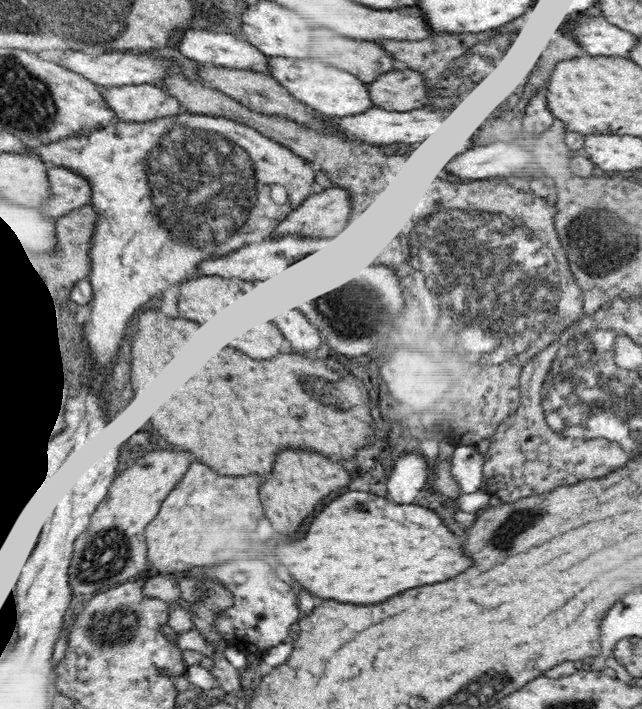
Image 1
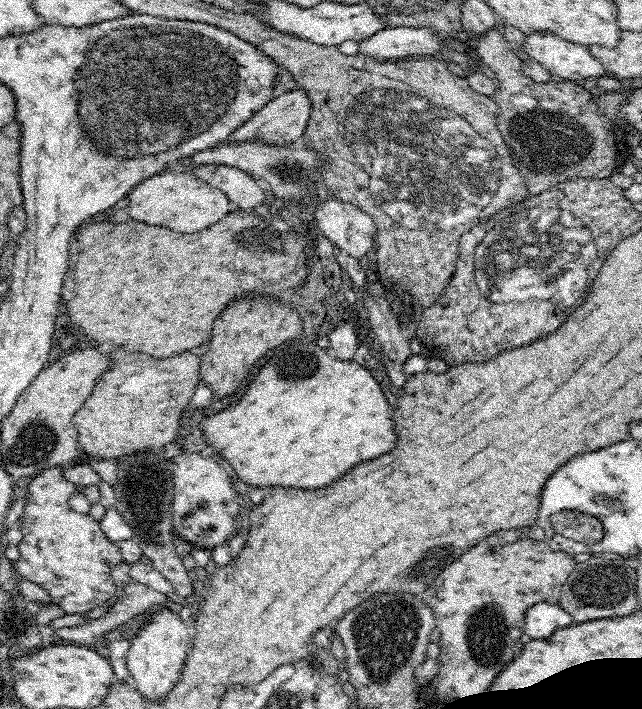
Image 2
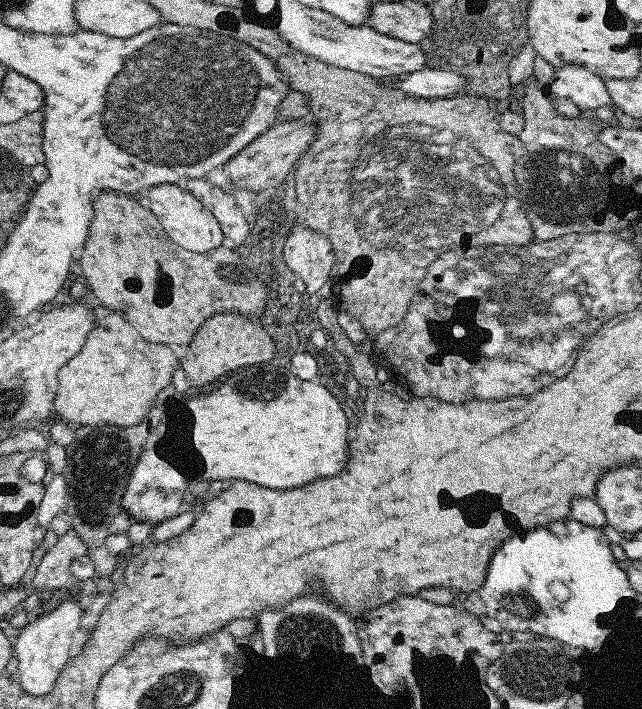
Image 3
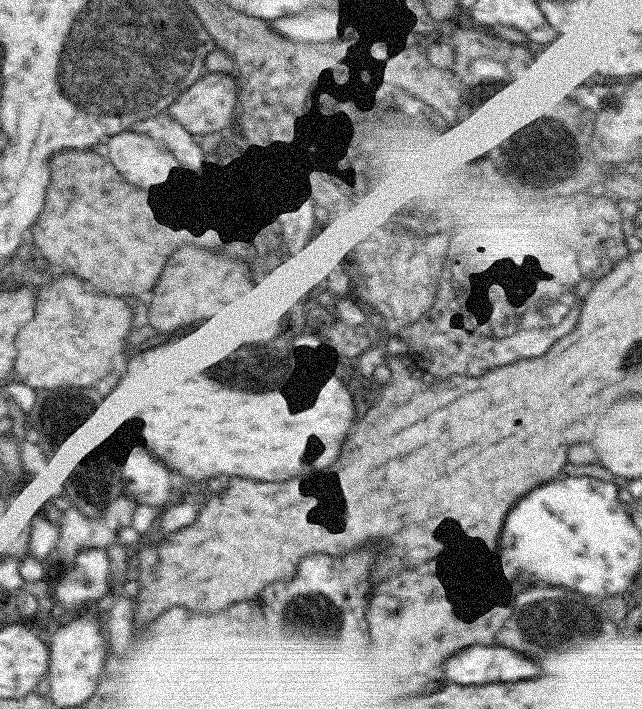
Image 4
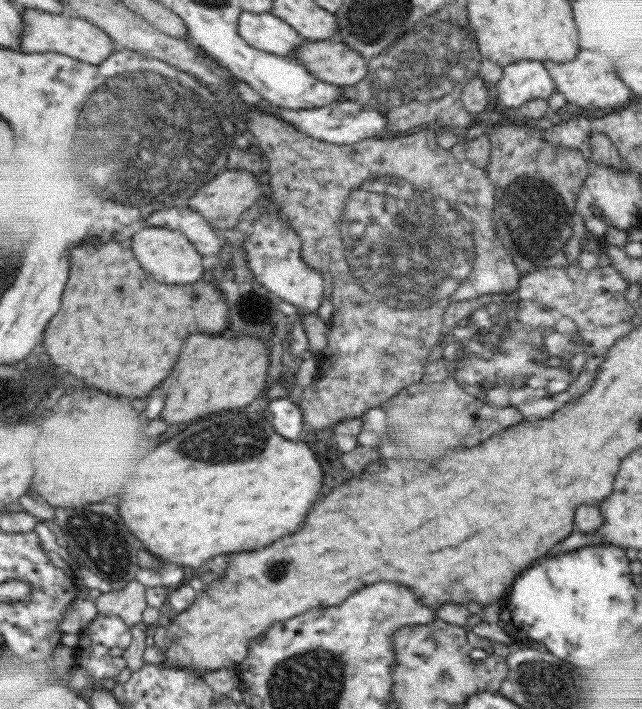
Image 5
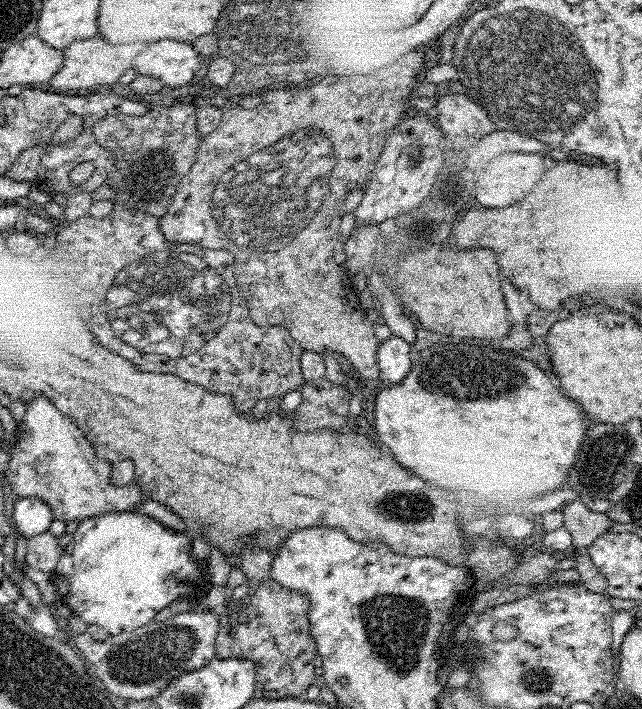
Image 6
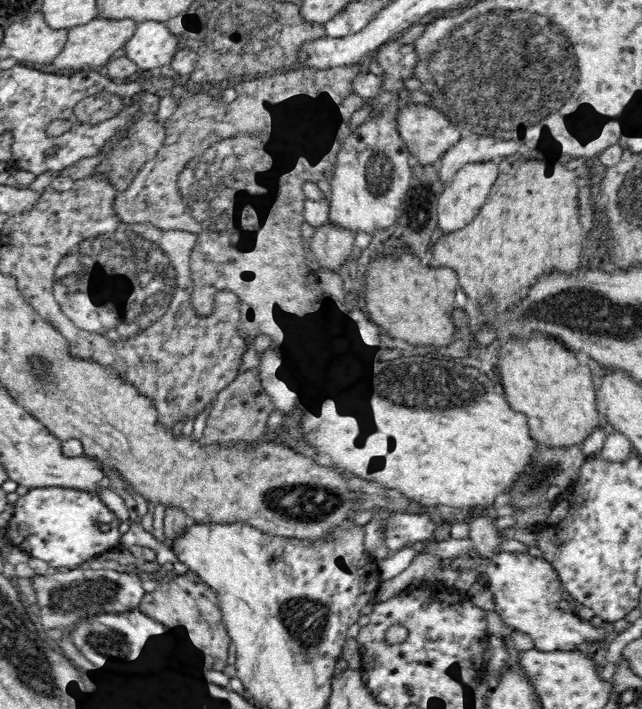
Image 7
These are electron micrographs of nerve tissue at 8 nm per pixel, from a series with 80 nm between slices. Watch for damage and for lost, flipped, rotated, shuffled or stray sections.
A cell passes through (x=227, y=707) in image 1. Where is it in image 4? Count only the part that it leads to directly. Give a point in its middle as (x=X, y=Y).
(x=76, y=651)

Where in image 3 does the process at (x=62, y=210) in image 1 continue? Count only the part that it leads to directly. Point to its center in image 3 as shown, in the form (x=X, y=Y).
(x=22, y=96)

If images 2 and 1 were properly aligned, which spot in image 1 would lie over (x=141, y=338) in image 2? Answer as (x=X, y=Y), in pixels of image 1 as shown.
(x=207, y=447)

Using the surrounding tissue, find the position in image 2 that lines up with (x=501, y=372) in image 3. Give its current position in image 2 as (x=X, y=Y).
(x=532, y=315)

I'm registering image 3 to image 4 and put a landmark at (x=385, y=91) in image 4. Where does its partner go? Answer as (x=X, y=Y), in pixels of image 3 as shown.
(x=450, y=147)

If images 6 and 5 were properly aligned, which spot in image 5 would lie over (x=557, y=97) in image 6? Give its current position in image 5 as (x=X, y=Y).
(x=112, y=162)

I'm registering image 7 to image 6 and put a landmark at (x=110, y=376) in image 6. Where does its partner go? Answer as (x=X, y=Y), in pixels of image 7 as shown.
(x=52, y=357)

